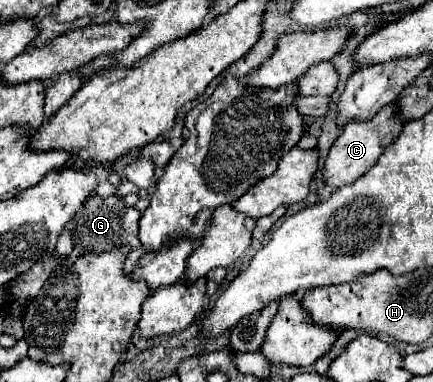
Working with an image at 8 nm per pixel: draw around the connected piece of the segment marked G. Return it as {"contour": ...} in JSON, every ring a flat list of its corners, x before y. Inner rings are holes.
{"contour":[[91,194,87,198,87,202,81,206,81,210,75,214,75,220,77,220,77,226,71,230,71,238,73,238,73,244,79,242,81,244,81,252,79,256,83,254,103,254,103,252,111,252,111,250,117,250,121,246,127,246,129,252,127,252,127,258,123,262,123,270,125,274,129,274,137,260,143,256,143,248,141,248,141,242,137,238,137,222,141,218,141,212,133,206,125,206,123,204,123,198,117,196,117,194,111,194,111,196,97,196,97,194]]}

